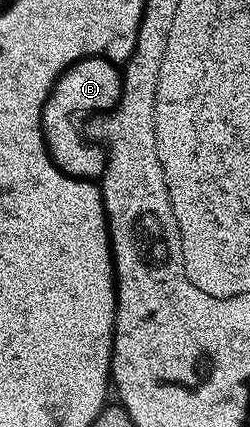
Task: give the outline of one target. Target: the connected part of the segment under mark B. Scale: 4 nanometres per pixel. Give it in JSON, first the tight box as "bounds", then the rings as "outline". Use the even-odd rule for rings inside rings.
{"bounds":[41,56,123,179],"outline":[[[89,56],[69,65],[60,73],[55,86],[49,92],[44,103],[41,116],[41,128],[43,130],[44,143],[48,148],[56,168],[67,176],[76,179],[99,179],[103,175],[103,167],[107,165],[107,147],[103,136],[96,137],[91,133],[91,127],[87,123],[91,118],[111,113],[120,101],[123,92],[123,75],[119,67],[111,60],[101,56]]]}

